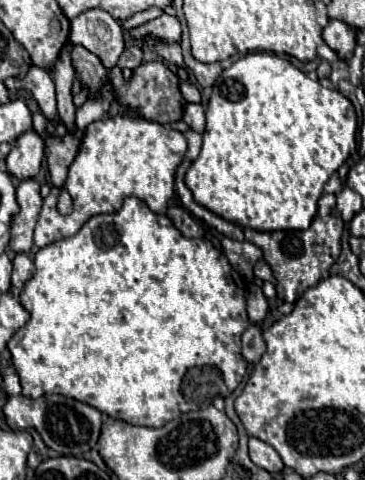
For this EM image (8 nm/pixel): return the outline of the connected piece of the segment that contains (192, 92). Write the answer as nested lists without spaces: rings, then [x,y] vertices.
[[[189,79],[180,80],[180,91],[187,102],[201,103],[201,95],[198,87]]]

